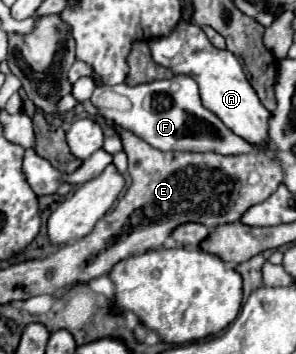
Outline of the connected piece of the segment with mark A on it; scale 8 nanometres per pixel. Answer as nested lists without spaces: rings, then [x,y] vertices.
[[[181,20],[171,34],[147,40],[147,46],[151,50],[151,58],[159,66],[169,68],[175,76],[191,76],[199,84],[203,106],[211,110],[229,130],[233,130],[241,138],[249,138],[249,142],[253,142],[255,146],[267,142],[267,108],[261,104],[259,96],[245,78],[245,72],[235,54],[215,48],[201,26]]]

